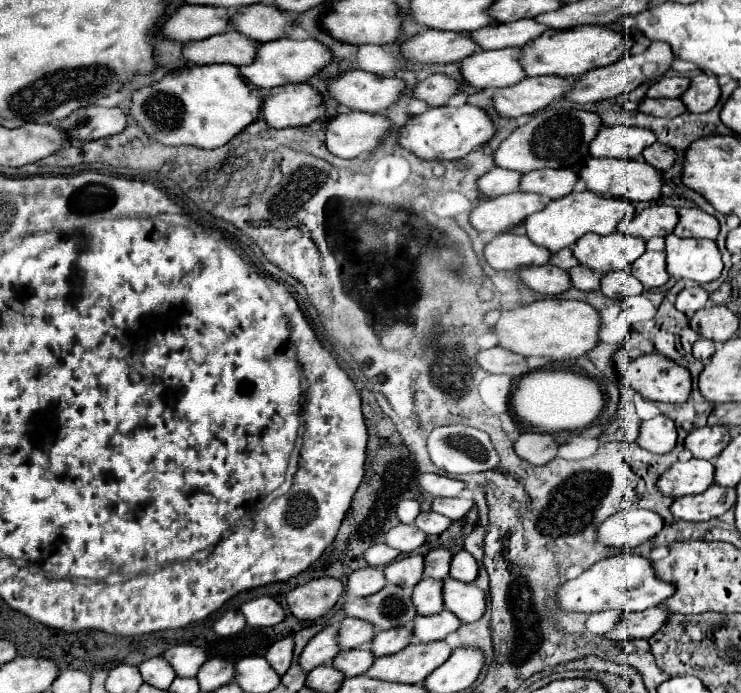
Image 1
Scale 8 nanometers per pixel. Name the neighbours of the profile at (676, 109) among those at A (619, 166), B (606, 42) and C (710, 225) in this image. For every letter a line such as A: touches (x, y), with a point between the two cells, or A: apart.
A: apart
B: apart
C: apart

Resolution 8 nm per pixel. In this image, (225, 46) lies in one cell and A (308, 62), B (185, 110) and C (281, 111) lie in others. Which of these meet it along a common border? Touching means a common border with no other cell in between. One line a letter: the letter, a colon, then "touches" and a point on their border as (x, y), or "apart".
A: touches (254, 59)
B: touches (214, 63)
C: apart

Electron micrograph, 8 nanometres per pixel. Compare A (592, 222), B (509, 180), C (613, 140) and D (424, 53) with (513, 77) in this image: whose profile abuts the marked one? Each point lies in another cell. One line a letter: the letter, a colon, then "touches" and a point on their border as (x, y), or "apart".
A: apart
B: apart
C: apart
D: touches (469, 55)

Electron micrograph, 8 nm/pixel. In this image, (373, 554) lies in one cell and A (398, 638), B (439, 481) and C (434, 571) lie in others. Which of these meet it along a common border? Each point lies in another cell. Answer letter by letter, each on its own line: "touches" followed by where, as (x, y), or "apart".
A: apart
B: apart
C: apart

